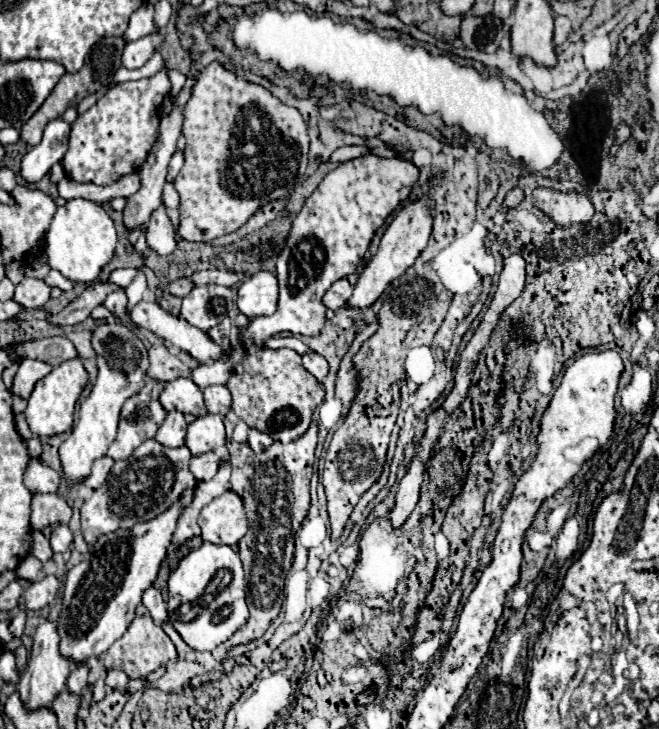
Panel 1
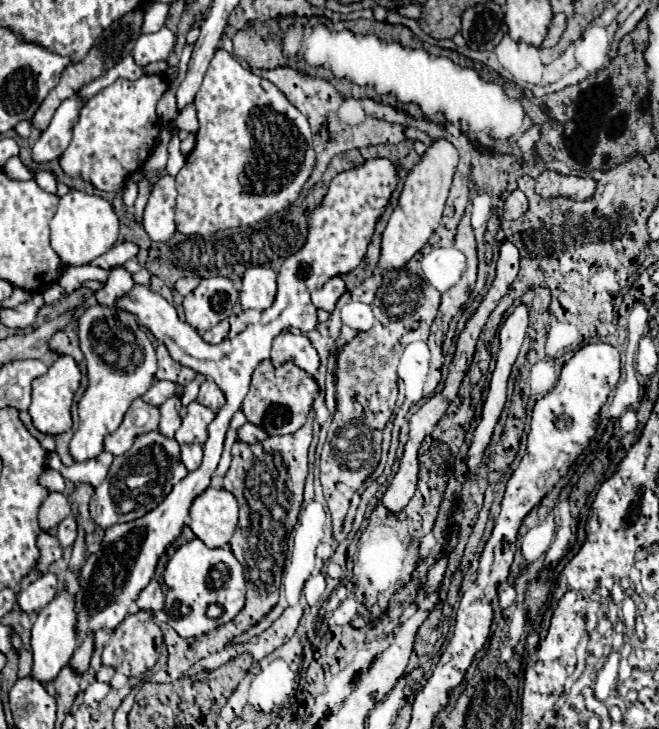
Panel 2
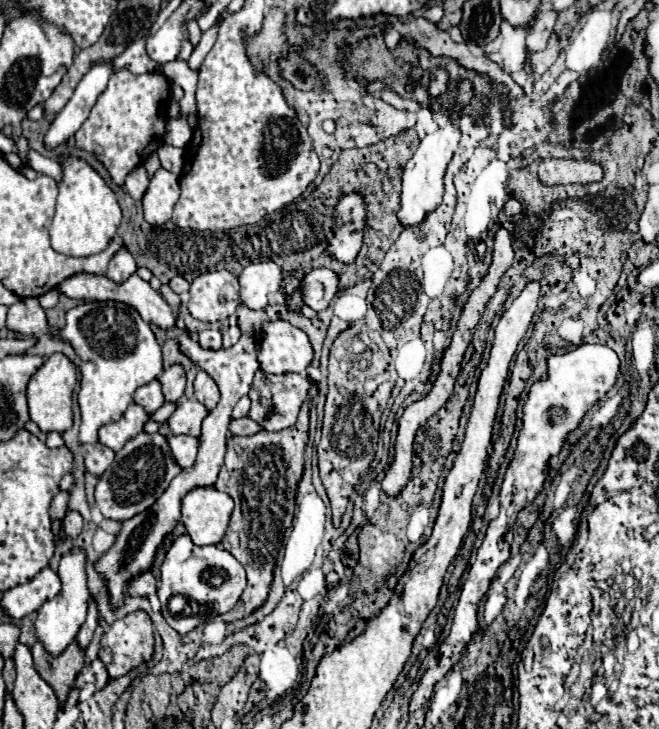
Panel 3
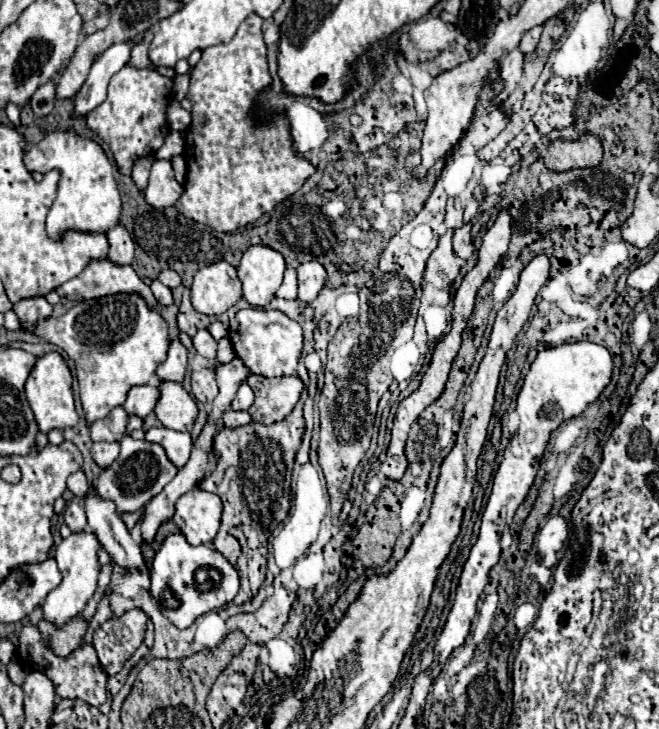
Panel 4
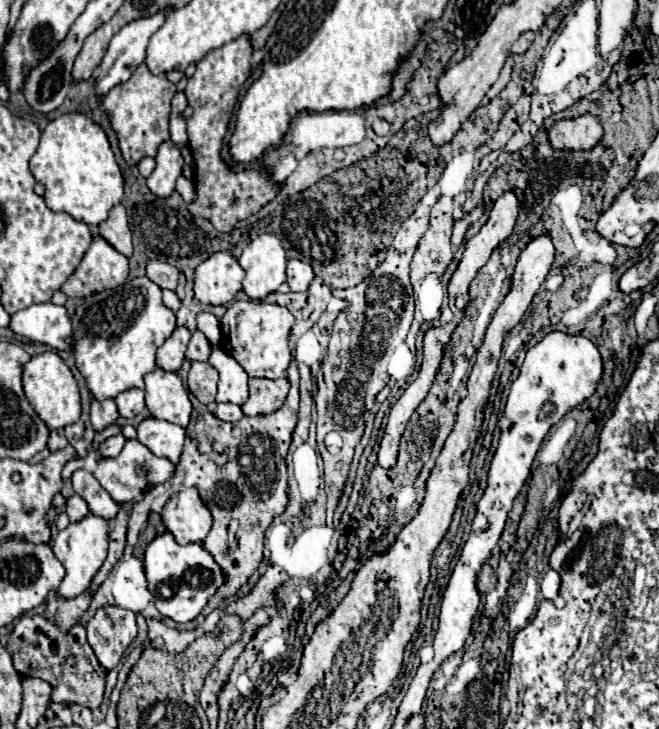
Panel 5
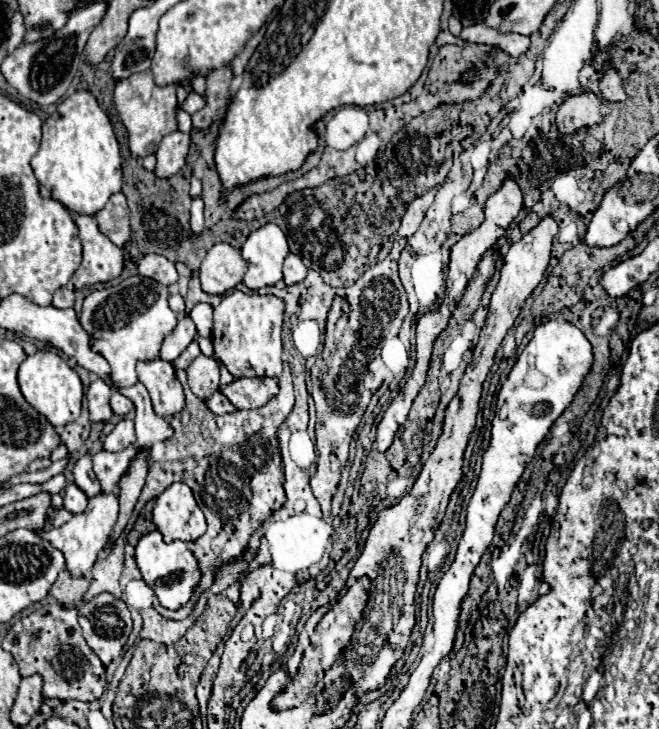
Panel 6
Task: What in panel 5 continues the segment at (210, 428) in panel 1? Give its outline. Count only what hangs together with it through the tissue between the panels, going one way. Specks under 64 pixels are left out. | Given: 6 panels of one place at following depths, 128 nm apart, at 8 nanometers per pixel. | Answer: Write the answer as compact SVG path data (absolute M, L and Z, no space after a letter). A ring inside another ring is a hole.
M152 370L144 376L146 382L146 406L154 418L178 424L182 428L190 422L190 400L176 372Z

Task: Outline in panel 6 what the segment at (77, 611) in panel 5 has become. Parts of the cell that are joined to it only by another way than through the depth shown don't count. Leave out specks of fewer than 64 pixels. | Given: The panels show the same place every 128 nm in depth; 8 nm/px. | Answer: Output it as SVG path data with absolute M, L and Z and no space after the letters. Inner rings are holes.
M68 570L58 574L58 580L52 584L50 594L64 606L72 606L74 602L82 600L84 592L88 590L90 580L86 576L68 576Z

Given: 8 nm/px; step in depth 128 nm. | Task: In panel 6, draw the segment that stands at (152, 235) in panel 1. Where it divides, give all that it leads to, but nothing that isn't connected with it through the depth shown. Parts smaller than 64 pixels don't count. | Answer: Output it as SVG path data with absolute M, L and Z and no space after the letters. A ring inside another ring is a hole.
M172 132L168 136L164 136L164 140L160 142L158 150L156 150L156 176L160 178L168 178L172 174L176 174L184 164L186 164L186 156L188 156L188 148L190 148L190 134L184 132Z

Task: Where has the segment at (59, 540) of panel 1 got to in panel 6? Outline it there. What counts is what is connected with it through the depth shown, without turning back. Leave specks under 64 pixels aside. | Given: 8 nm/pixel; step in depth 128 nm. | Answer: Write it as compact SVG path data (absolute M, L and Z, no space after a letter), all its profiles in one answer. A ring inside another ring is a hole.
M74 482L68 484L64 490L66 490L66 494L64 494L64 508L70 510L72 514L84 512L86 504L88 504L88 496Z

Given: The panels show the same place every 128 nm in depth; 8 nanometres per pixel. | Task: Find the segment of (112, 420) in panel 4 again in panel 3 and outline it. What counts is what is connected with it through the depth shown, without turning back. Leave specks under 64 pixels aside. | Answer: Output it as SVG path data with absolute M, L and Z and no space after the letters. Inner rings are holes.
M130 404L118 422L104 424L104 428L100 428L98 440L104 446L118 452L126 440L130 440L142 432L142 426L146 420L148 420L148 414L144 412L144 408L140 408L138 404Z

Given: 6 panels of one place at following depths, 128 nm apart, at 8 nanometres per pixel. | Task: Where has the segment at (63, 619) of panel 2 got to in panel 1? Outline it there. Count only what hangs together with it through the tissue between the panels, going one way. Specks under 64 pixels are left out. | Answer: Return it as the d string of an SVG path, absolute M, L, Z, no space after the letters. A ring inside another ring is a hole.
M44 620L36 628L30 660L28 660L28 666L20 678L20 684L18 684L18 692L20 692L22 702L32 710L50 706L54 696L66 686L66 678L72 670L72 660L68 660L66 656L60 656L60 634L58 634L56 624L58 624L56 620Z

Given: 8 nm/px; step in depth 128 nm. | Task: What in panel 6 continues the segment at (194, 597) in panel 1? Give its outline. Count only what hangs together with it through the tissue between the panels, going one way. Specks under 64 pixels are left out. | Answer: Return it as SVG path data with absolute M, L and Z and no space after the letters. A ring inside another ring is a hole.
M158 530L148 532L138 540L136 552L134 552L134 562L136 562L144 582L156 590L160 604L170 610L184 606L192 596L192 588L200 580L200 570L196 566L196 558L190 552L190 548L186 546L186 542L174 540L170 544L166 544Z

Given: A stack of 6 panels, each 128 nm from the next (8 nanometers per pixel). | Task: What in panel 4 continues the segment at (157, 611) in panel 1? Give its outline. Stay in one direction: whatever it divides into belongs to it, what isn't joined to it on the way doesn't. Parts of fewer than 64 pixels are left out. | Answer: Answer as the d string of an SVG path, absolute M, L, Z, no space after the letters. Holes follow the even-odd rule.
M82 470L74 472L70 478L68 478L68 488L72 490L72 494L76 498L82 500L84 508L86 508L86 516L88 516L88 528L98 536L100 544L110 552L110 558L122 566L122 568L140 568L140 570L146 570L146 564L142 560L142 552L140 552L140 544L136 544L126 528L126 524L122 522L122 516L120 512L116 512L116 504L112 504L112 500L100 500L100 496L90 490L90 484L86 480L86 474Z

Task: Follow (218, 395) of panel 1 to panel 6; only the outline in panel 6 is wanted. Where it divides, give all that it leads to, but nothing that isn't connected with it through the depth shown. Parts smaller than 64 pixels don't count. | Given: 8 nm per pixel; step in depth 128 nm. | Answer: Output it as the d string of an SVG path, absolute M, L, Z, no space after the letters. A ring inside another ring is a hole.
M200 354L186 368L186 374L188 374L188 386L190 386L190 390L198 398L202 398L202 400L210 398L218 390L218 386L220 386L220 366L210 356Z

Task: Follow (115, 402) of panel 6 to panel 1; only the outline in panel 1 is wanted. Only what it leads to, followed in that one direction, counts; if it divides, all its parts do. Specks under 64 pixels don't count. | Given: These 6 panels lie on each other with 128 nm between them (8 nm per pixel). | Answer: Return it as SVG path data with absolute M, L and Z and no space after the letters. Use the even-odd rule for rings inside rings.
M176 378L164 382L164 390L158 400L166 410L178 410L182 414L190 412L194 416L206 414L202 392L190 378Z

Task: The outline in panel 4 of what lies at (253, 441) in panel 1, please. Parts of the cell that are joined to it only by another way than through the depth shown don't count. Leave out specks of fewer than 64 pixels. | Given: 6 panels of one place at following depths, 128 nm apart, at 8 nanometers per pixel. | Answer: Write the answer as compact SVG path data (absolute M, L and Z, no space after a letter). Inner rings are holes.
M228 410L228 412L224 412L224 416L222 416L222 422L224 422L224 426L228 426L228 428L244 426L244 424L248 424L250 420L252 420L250 414L244 412L244 410L240 410L240 412L236 412L236 410Z

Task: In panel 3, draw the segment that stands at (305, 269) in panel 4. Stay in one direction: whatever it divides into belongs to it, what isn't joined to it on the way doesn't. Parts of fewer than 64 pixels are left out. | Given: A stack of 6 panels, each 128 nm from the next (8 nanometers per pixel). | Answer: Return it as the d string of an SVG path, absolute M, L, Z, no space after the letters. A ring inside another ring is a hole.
M312 268L302 278L302 292L304 304L320 312L328 308L332 296L338 292L338 278L328 268Z

